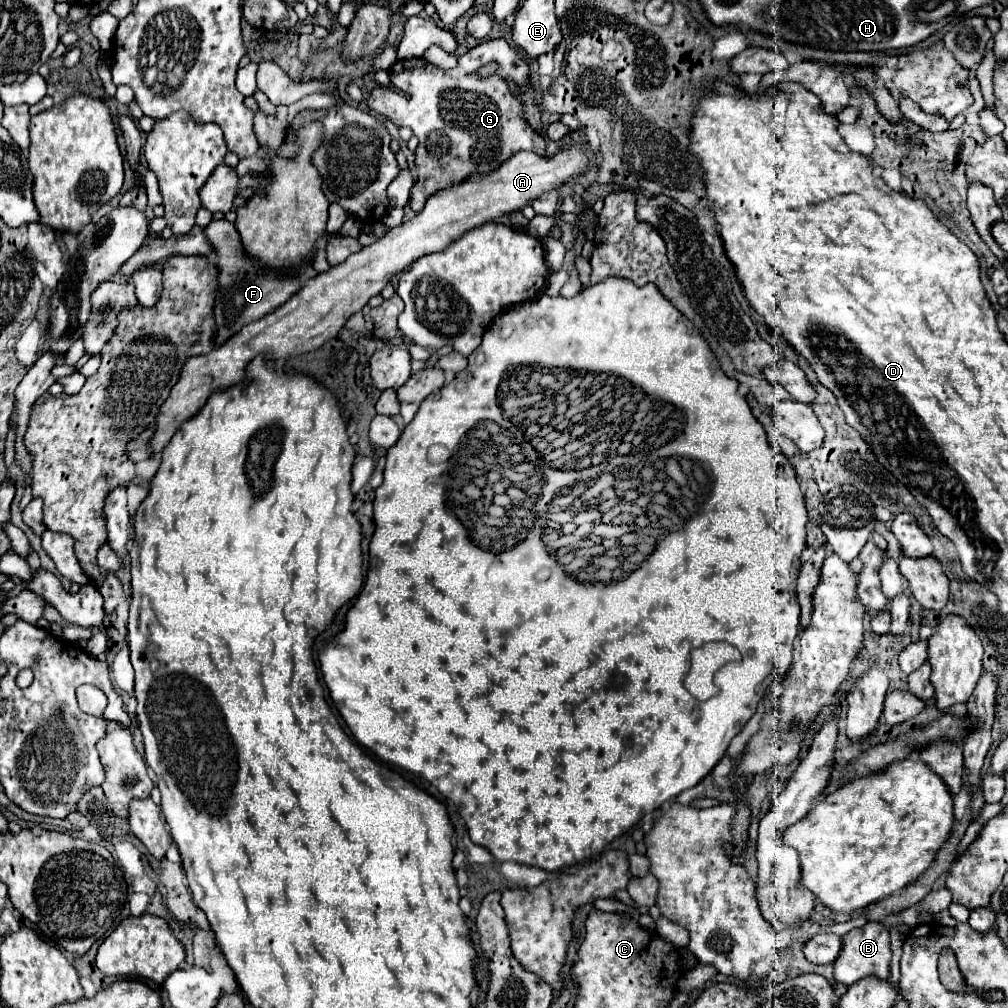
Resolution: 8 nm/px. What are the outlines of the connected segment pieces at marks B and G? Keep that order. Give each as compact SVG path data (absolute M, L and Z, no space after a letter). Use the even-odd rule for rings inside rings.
M866 923L864 927L852 929L844 937L842 951L834 963L834 979L852 985L868 975L876 975L880 979L888 979L890 975L890 935L882 923Z
M506 39L484 41L460 57L474 57L474 61L470 61L470 67L466 67L464 61L458 59L458 65L448 71L442 71L424 59L396 61L396 65L392 65L392 69L390 69L392 89L382 89L382 87L374 89L368 99L370 109L392 119L398 127L410 127L414 131L414 135L420 139L418 149L416 149L418 183L412 187L412 195L410 195L410 207L416 213L422 211L426 199L432 193L436 193L438 189L446 189L454 183L460 183L462 179L466 179L472 173L488 173L492 169L496 169L500 163L504 163L516 151L528 149L532 153L546 155L544 139L526 123L520 99L516 99L510 93L508 83L504 81L504 79L514 79L518 85L524 85L528 79L528 63L506 43ZM478 57L494 57L492 61L500 63L500 71L496 71L492 77L486 77L486 79L472 77L474 69L478 67Z

